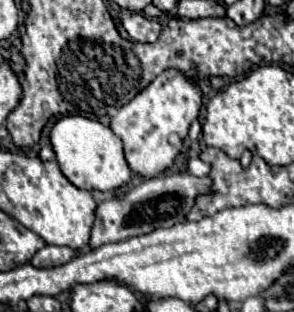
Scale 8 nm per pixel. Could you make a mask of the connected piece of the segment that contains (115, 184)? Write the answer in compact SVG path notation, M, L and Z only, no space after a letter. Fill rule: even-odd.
M63 116L53 124L49 142L53 146L61 172L77 188L115 190L131 180L131 168L123 156L123 142L101 122L89 120L85 116Z

